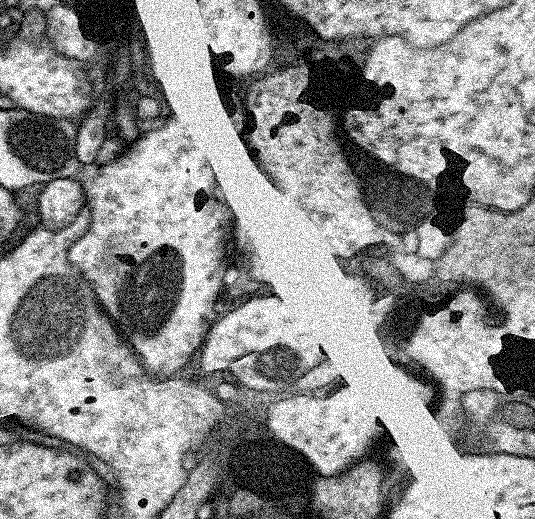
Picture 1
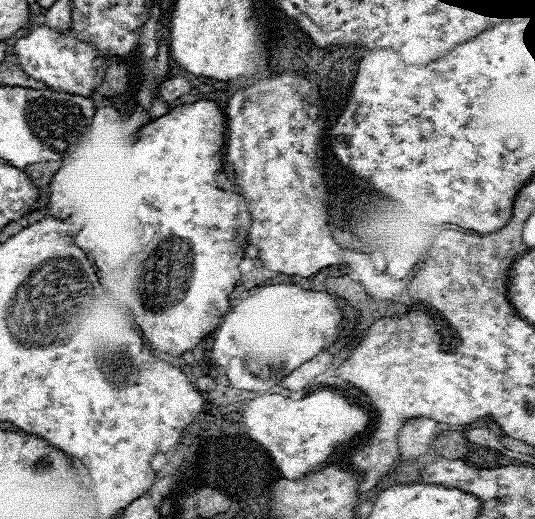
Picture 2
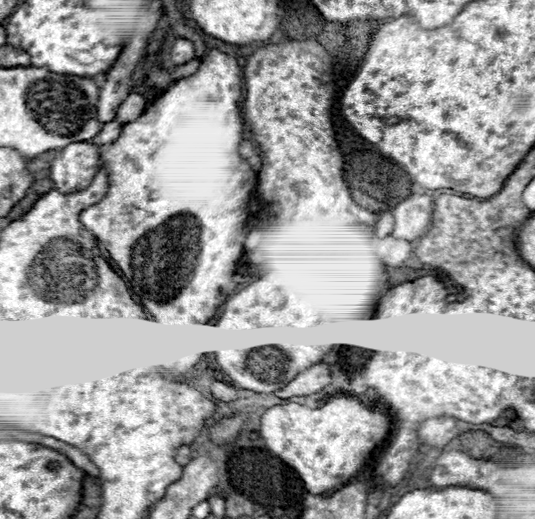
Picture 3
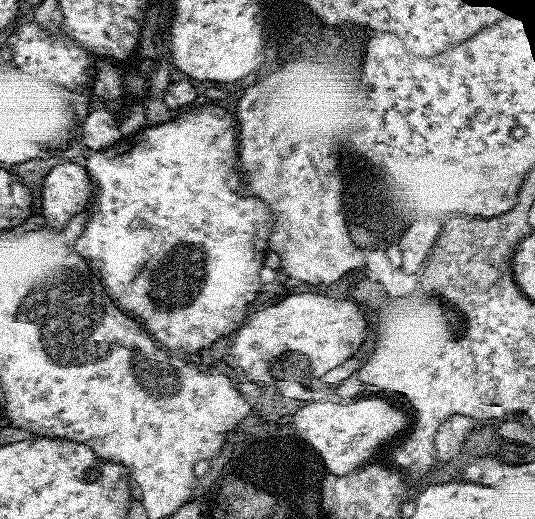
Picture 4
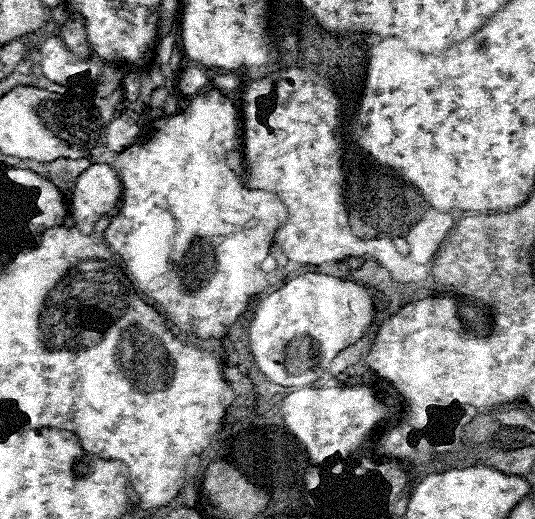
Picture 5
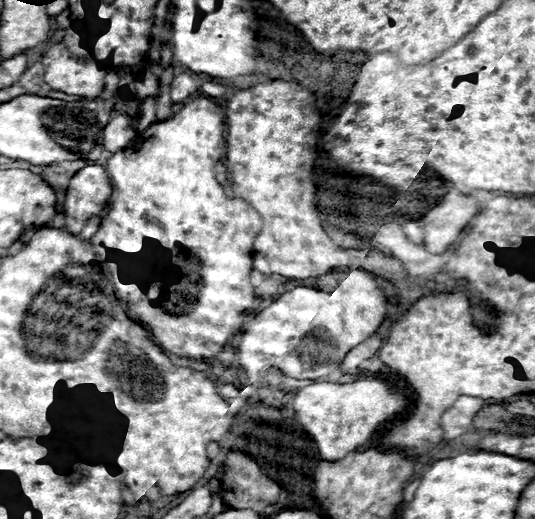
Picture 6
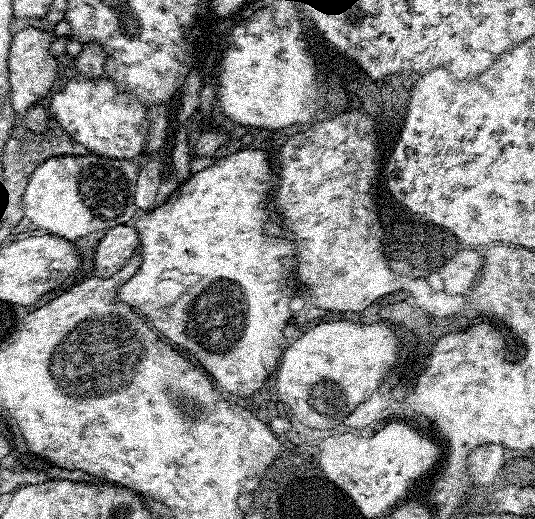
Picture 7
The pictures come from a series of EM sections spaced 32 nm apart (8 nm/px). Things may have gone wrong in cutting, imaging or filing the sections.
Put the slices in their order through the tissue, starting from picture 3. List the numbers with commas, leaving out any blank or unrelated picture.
3, 1, 7, 2, 4, 6, 5

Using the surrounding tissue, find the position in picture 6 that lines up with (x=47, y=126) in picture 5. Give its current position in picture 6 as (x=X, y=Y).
(x=47, y=129)

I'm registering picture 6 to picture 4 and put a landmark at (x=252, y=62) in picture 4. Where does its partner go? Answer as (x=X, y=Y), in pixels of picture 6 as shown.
(x=244, y=67)

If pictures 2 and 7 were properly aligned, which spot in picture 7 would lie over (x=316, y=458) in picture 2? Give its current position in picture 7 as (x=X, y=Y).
(x=391, y=496)

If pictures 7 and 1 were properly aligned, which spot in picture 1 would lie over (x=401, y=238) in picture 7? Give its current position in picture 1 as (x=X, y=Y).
(x=378, y=187)

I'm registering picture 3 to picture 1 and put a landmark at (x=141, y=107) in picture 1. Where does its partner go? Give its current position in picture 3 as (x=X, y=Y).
(x=175, y=48)

